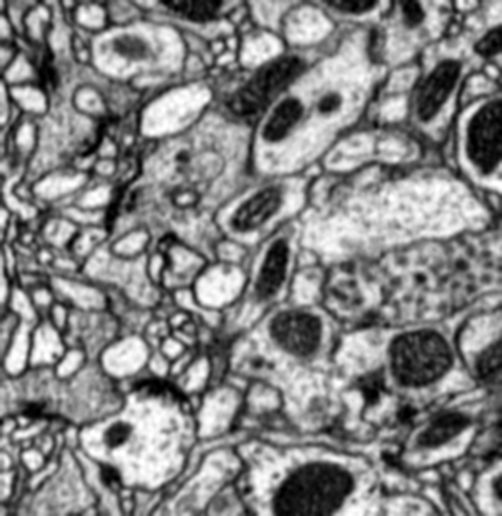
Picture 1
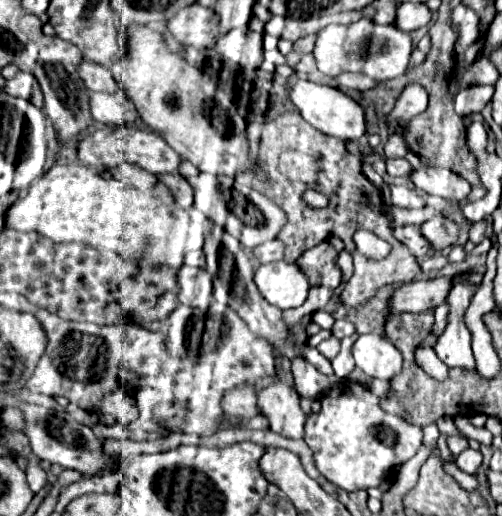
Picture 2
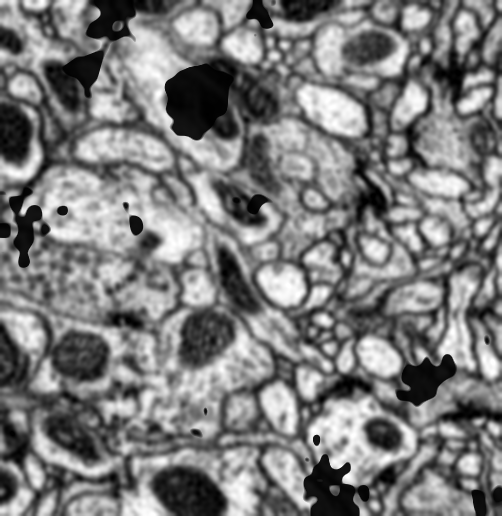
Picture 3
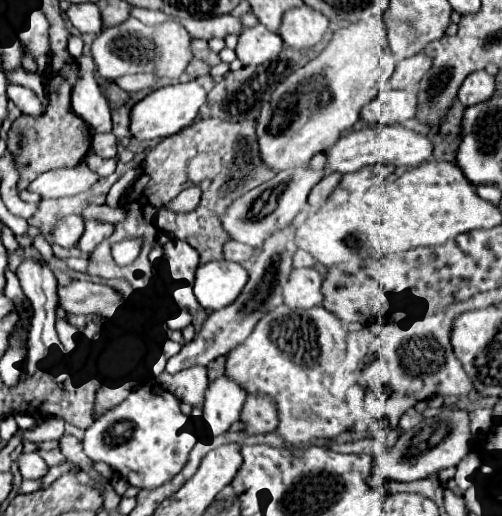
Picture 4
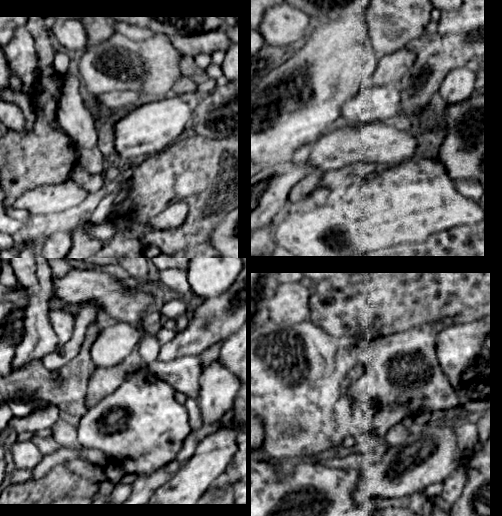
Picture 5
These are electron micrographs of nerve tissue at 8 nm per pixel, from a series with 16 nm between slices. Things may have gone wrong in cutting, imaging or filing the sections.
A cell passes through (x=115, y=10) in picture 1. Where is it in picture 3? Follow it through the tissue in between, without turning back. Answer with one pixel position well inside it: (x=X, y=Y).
(x=386, y=11)

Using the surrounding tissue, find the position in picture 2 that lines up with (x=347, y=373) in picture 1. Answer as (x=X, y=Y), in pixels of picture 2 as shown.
(x=154, y=373)

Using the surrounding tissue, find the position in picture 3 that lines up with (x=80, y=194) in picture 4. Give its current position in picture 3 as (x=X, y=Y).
(x=421, y=194)

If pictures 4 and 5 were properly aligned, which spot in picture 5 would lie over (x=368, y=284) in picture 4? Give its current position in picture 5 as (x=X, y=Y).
(x=356, y=299)

